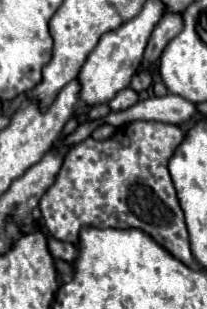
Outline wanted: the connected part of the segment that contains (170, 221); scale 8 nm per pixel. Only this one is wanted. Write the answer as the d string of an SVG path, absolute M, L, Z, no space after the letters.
M133 121L119 127L111 139L95 141L87 137L71 147L55 183L43 195L45 229L61 241L77 243L81 227L137 227L149 233L173 257L191 265L189 233L167 169L169 157L181 139L183 131L177 125Z

